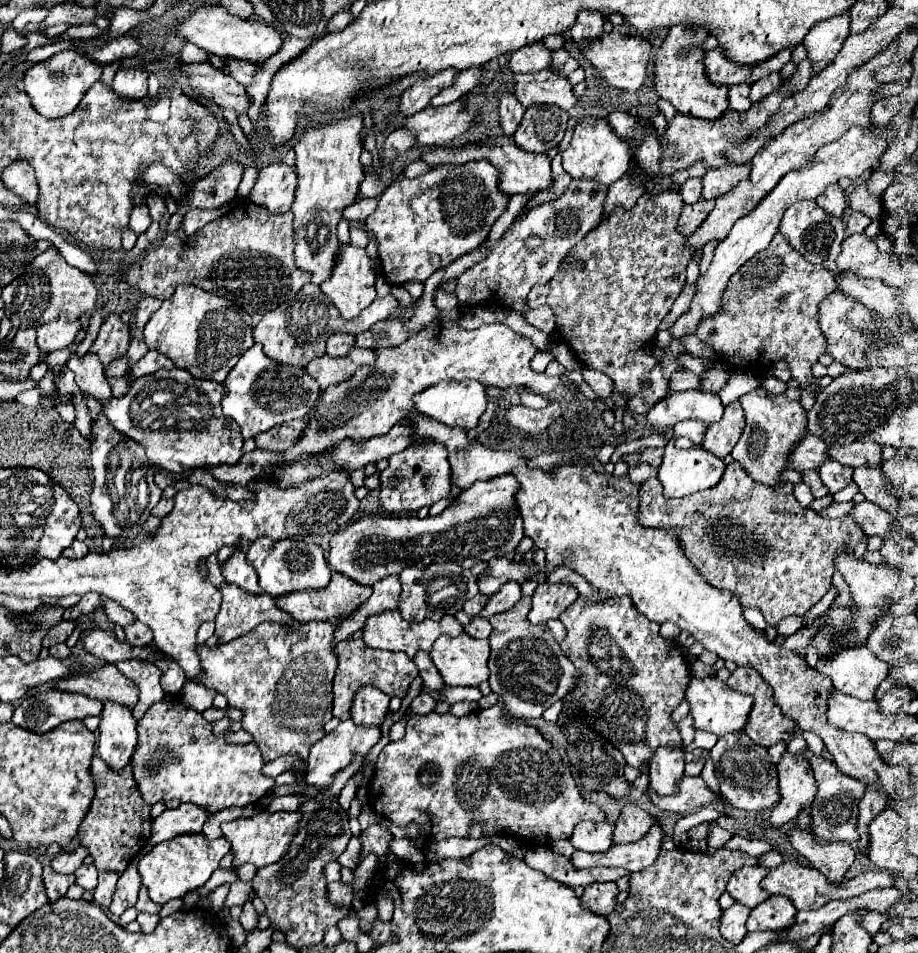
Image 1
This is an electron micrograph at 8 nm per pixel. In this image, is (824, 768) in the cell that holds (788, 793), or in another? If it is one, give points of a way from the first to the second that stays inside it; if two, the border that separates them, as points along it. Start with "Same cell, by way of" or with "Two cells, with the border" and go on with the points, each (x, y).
Two cells, with the border (801, 760), (808, 762), (808, 766), (811, 766), (812, 774), (818, 783), (818, 791), (812, 804), (812, 813), (810, 814)

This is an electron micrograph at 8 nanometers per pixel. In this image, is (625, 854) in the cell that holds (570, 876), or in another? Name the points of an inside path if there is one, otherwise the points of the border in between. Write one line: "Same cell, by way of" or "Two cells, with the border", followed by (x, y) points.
Two cells, with the border (570, 859), (571, 863), (574, 863), (574, 866), (577, 869), (601, 866), (623, 868), (624, 870), (630, 872)

